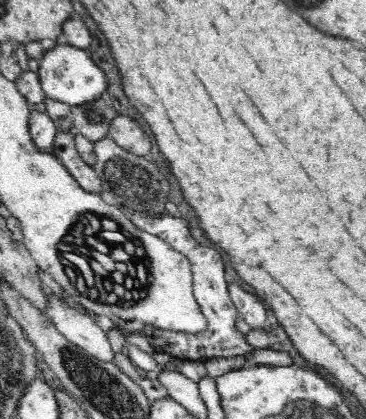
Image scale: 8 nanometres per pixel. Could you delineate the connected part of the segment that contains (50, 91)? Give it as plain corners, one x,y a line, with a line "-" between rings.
62,40
52,49
44,51
39,61
38,77
44,88
46,97
68,103
68,105
84,105
88,101
96,101
106,91
106,72
92,61
90,54
83,49
76,49

